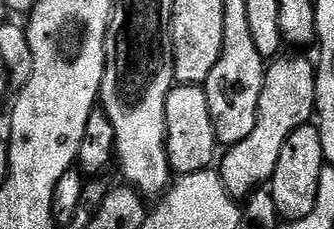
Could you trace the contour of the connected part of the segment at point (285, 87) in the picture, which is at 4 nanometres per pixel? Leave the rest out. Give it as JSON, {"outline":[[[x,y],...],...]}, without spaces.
{"outline":[[[279,57],[266,67],[264,88],[260,92],[260,108],[252,136],[229,147],[217,163],[216,172],[222,177],[224,188],[236,200],[249,199],[255,190],[265,187],[276,172],[280,148],[296,128],[307,125],[316,114],[316,66],[306,58]]]}

